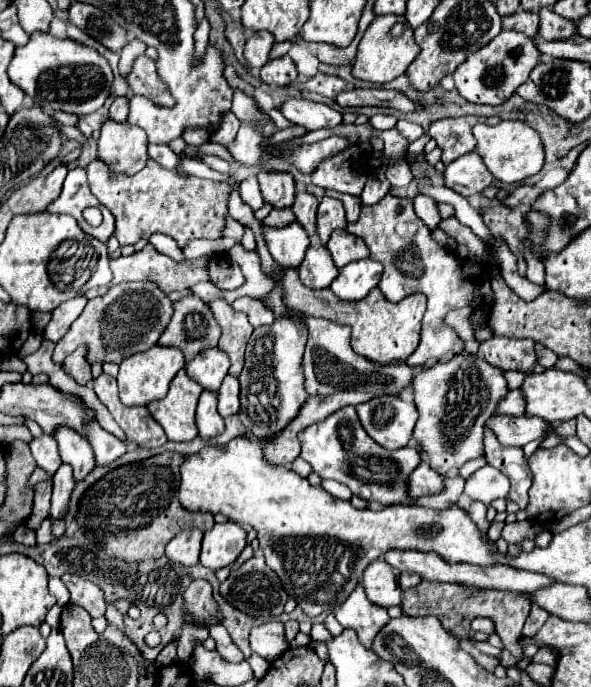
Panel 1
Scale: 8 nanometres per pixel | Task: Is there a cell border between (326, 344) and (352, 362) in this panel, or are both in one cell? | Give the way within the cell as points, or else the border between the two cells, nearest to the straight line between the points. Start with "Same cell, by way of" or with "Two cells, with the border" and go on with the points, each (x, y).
Same cell, by way of (339, 353)

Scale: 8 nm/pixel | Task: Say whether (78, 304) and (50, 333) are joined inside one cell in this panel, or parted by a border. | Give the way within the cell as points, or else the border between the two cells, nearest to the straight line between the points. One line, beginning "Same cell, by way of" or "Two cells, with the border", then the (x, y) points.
Same cell, by way of (65, 318)

